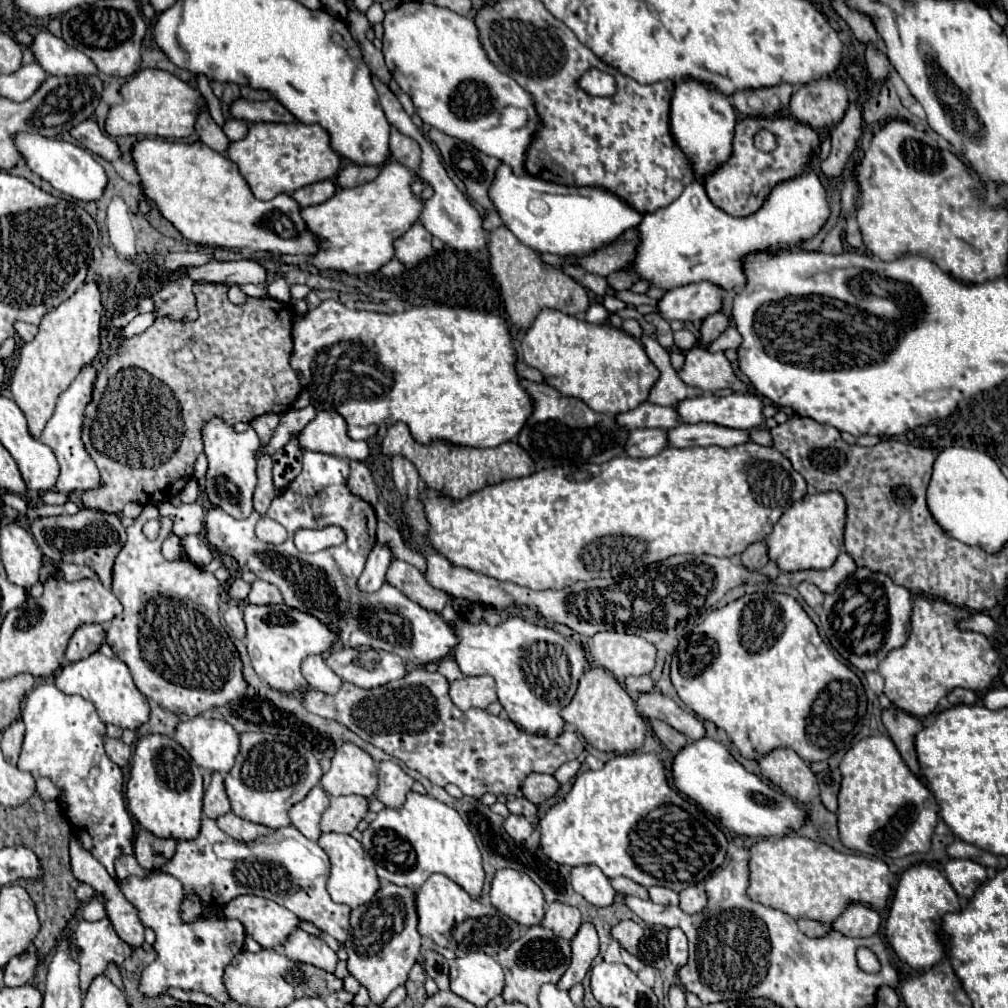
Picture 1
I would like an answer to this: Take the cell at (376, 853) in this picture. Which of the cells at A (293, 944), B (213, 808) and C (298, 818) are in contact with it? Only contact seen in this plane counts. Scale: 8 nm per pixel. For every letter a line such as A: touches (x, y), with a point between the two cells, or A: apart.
A: apart
B: apart
C: apart

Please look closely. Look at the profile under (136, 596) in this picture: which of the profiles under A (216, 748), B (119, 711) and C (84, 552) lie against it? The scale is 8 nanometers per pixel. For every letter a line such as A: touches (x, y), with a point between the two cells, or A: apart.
A: touches (192, 717)
B: touches (131, 676)
C: touches (116, 556)

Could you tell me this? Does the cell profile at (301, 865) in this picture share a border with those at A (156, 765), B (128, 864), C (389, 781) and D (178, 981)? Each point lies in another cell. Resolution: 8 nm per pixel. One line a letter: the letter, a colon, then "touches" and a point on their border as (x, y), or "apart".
A: touches (198, 832)
B: apart
C: apart
D: touches (174, 877)

